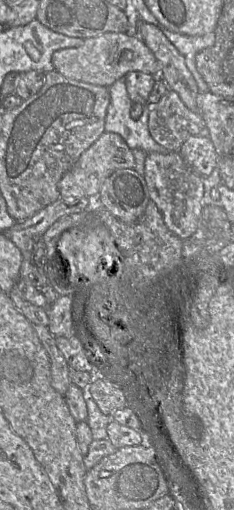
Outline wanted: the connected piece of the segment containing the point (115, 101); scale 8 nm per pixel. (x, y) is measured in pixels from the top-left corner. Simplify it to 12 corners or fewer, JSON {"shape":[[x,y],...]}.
{"shape":[[124,78],[108,89],[106,132],[120,135],[131,150],[174,152],[150,134],[151,105],[130,115],[133,102]]}

